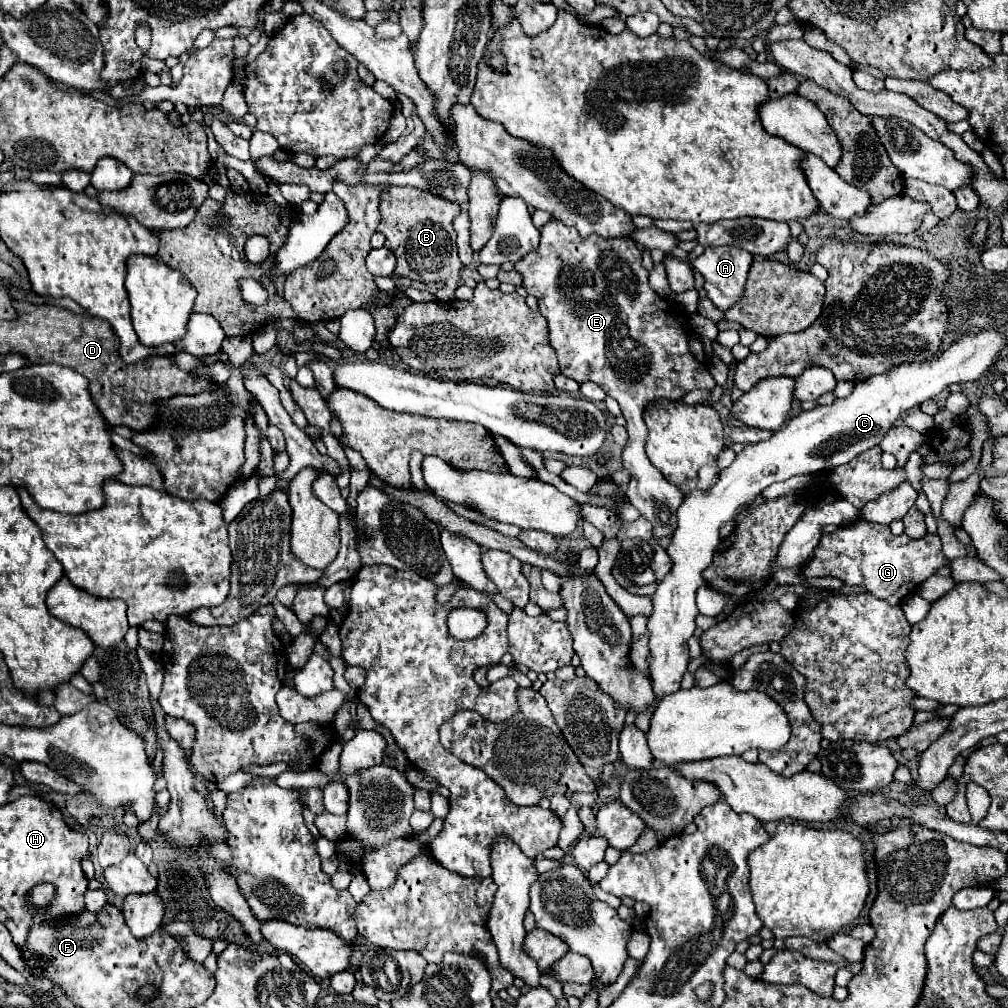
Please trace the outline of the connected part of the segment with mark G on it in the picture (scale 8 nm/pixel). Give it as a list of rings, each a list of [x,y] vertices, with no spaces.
[[[857,519],[837,527],[833,533],[825,533],[813,557],[803,565],[803,573],[807,577],[839,577],[847,585],[867,587],[867,591],[889,605],[899,605],[907,593],[917,591],[917,587],[943,565],[949,565],[949,561],[941,551],[937,535],[925,535],[923,539],[911,539],[907,535],[897,537],[885,525]]]

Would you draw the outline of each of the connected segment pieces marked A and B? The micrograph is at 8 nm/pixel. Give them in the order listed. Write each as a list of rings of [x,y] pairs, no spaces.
[[[707,247],[691,261],[693,269],[705,277],[705,291],[714,305],[726,311],[743,293],[753,255],[741,247]]]
[[[391,187],[381,193],[379,211],[381,223],[377,225],[377,231],[385,235],[385,247],[397,257],[395,273],[423,283],[441,281],[451,289],[457,289],[463,263],[457,257],[457,233],[453,231],[453,219],[461,213],[461,207],[429,191]]]

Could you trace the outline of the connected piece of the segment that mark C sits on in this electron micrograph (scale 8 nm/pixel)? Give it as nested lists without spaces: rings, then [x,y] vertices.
[[[985,329],[979,333],[961,335],[953,341],[937,359],[923,363],[901,363],[885,373],[873,375],[853,387],[853,393],[843,399],[835,399],[831,405],[819,405],[809,411],[801,411],[789,419],[771,439],[747,445],[735,461],[721,471],[717,485],[707,493],[689,493],[677,509],[677,529],[667,553],[673,561],[671,573],[659,583],[653,595],[653,615],[649,617],[649,657],[647,671],[653,693],[663,699],[681,689],[683,673],[689,663],[687,641],[695,631],[695,593],[705,585],[701,571],[709,567],[713,551],[719,545],[719,527],[735,517],[735,511],[751,503],[765,487],[777,481],[785,481],[801,473],[819,473],[845,465],[859,453],[877,447],[885,433],[915,405],[937,397],[951,383],[977,381],[1007,347],[1003,331]]]

